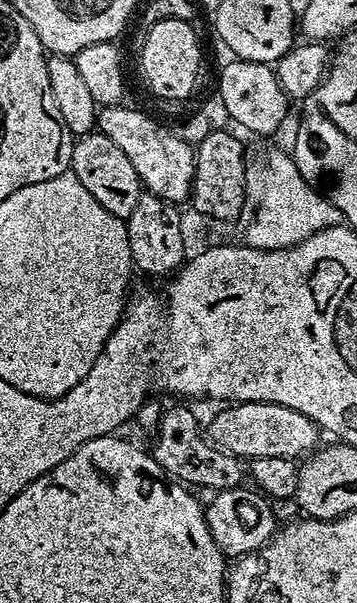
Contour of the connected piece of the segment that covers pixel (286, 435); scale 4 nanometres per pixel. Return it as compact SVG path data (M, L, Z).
M237 403L224 408L212 417L211 428L208 426L205 434L214 447L240 460L287 458L295 461L316 450L320 442L320 428L309 417L297 413L297 409L276 403Z

